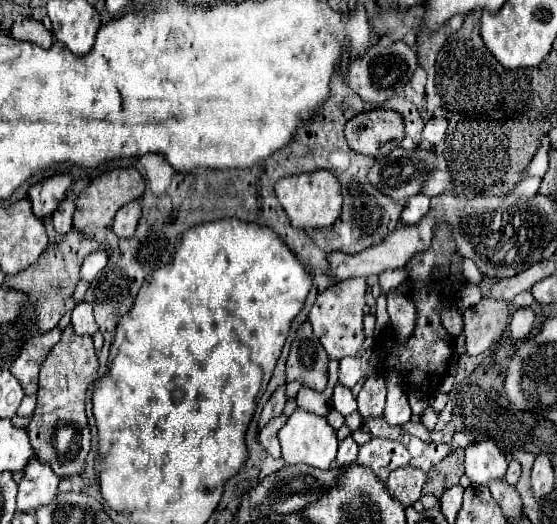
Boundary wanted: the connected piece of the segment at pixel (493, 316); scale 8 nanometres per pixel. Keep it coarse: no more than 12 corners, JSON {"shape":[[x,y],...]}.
{"shape":[[484,296],[464,312],[466,356],[508,326],[508,304]]}

